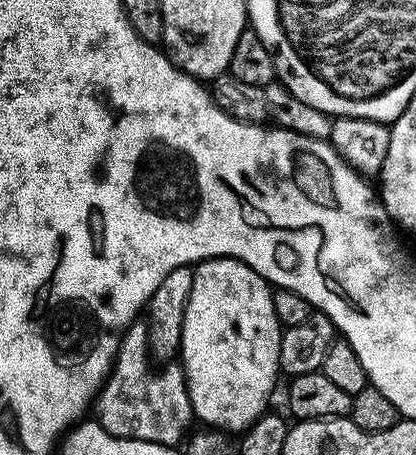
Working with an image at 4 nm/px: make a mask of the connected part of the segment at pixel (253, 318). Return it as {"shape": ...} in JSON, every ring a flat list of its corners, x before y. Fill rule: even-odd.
{"shape":[[219,257,217,259,208,259,199,262,194,267,194,280,192,281,192,293,188,297,188,305,184,313,184,325,182,326,182,342,180,344,180,366,186,372,186,388,190,394,190,404,194,410,194,419,200,421,203,419,205,426,210,429,217,429,227,433,245,432,259,418,262,412,267,410,268,404,265,399,274,391,274,382,280,379,280,349,282,348,282,332,284,328,278,322,276,309,272,305,272,287,266,280,262,279,246,263,238,259,229,257]]}

